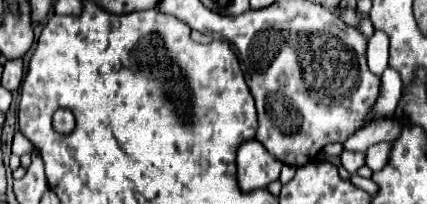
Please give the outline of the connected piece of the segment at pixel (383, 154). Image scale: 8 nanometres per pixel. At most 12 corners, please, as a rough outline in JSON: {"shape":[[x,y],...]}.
{"shape":[[392,143],[372,145],[366,165],[372,171],[384,169]]}

